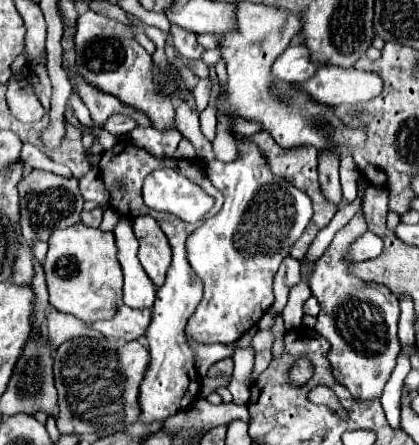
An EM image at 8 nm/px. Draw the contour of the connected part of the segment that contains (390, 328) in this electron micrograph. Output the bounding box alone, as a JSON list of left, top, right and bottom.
[308,209,400,402]

